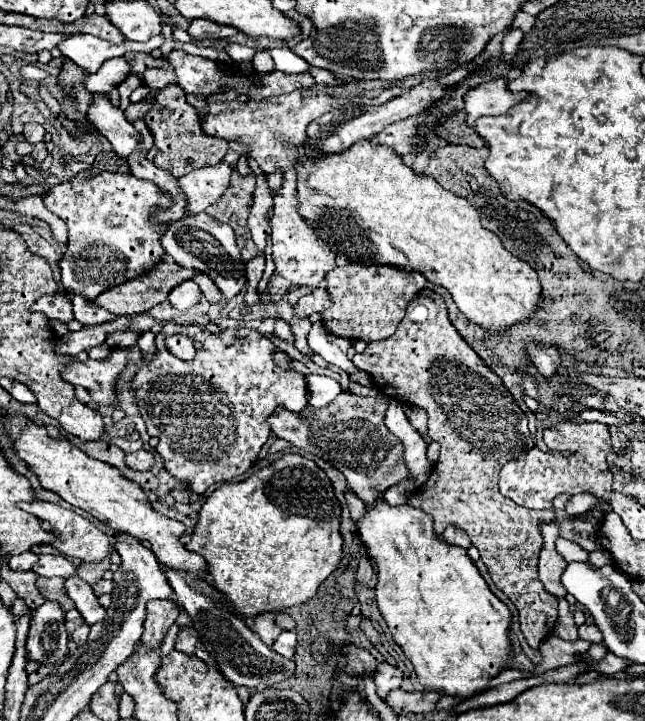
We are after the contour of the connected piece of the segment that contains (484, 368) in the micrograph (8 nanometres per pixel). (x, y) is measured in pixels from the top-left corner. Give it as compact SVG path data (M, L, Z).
M429 291L419 292L409 303L403 321L399 323L397 331L385 339L369 343L363 353L353 357L353 363L373 377L373 385L383 393L393 397L399 403L411 403L423 407L429 421L427 421L427 435L441 445L439 461L433 465L431 479L409 497L407 505L413 505L433 517L435 535L441 535L445 527L461 527L471 543L479 549L481 561L487 565L493 583L517 605L521 631L527 643L537 649L539 643L553 633L557 623L557 599L545 591L543 583L537 577L537 563L539 551L543 547L543 537L539 533L541 519L553 519L553 509L527 509L511 501L509 497L499 493L499 469L509 459L519 459L533 447L531 433L527 429L527 415L519 409L513 395L503 385L501 377L493 373L489 365L483 363L479 353L459 335L453 327L445 299L439 295L439 307L435 305L435 297Z

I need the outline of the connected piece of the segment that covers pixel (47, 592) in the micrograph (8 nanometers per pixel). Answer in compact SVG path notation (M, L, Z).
M39 577L37 579L37 587L39 587L39 591L41 591L41 595L45 599L63 603L65 611L75 607L75 603L71 601L71 597L65 591L65 579L63 577Z

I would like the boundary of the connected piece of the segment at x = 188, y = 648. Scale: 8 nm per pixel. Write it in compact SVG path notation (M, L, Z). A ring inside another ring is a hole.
M181 627L177 639L175 639L175 649L187 653L187 655L193 655L195 653L195 647L197 647L197 633L193 627Z

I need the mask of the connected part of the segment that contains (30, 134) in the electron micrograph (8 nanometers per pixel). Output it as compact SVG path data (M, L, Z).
M25 125L23 135L25 135L25 139L27 139L29 143L39 143L39 141L43 141L45 129L43 129L43 125Z

